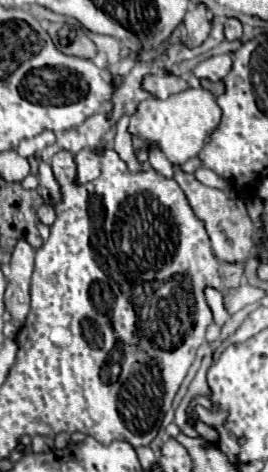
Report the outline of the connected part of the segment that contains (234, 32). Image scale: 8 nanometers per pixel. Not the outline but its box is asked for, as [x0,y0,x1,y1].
[225,18,243,40]

